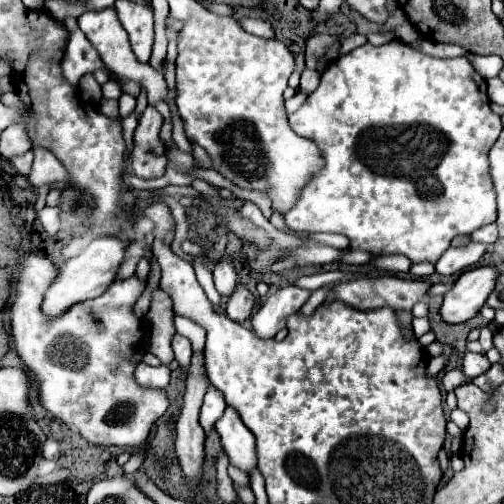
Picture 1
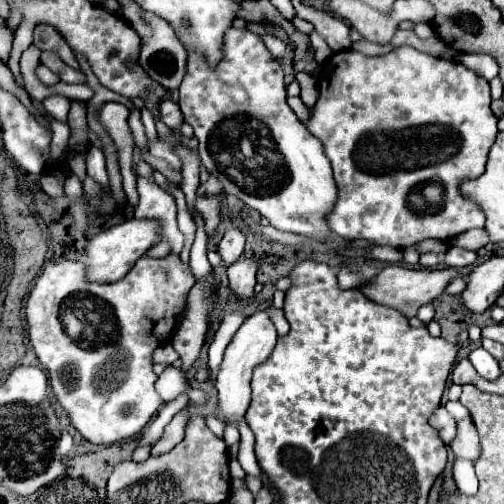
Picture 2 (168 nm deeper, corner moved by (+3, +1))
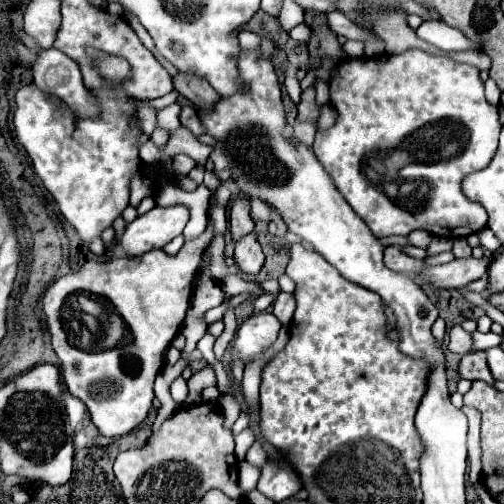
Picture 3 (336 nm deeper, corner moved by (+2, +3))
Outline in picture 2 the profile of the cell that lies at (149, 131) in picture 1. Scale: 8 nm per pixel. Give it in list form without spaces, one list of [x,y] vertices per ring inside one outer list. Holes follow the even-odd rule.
[[[164,98],[160,102],[160,120],[168,126],[168,128],[178,128],[182,124],[182,112],[178,108],[178,104],[170,102],[168,98]]]

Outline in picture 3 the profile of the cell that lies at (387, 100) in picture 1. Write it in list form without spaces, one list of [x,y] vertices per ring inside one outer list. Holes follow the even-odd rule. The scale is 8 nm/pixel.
[[[407,50],[395,56],[381,54],[367,60],[349,58],[339,62],[337,78],[329,82],[329,90],[331,104],[337,106],[339,118],[329,130],[317,132],[313,152],[337,190],[377,238],[393,234],[407,236],[413,230],[427,230],[443,238],[459,238],[475,234],[487,224],[483,206],[469,200],[461,190],[465,176],[489,166],[501,130],[497,106],[485,100],[483,80],[475,66],[457,64],[451,58],[431,56],[423,50]]]

